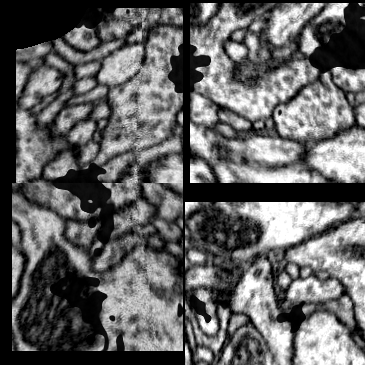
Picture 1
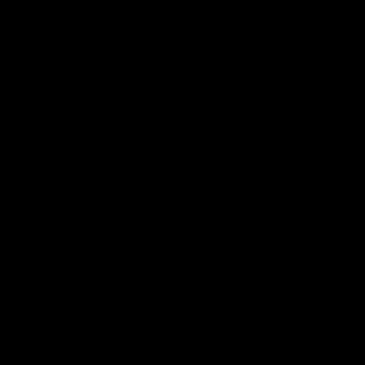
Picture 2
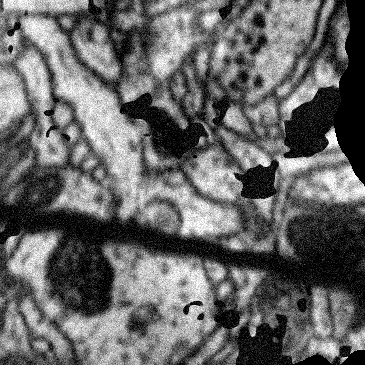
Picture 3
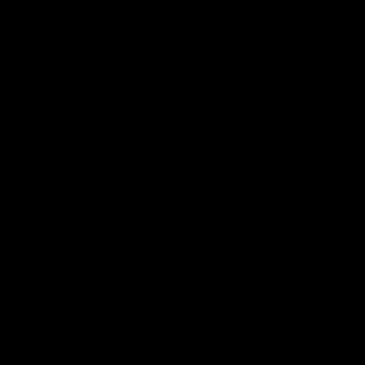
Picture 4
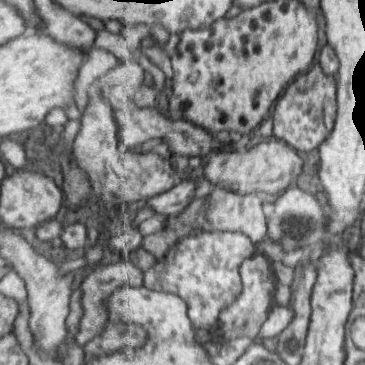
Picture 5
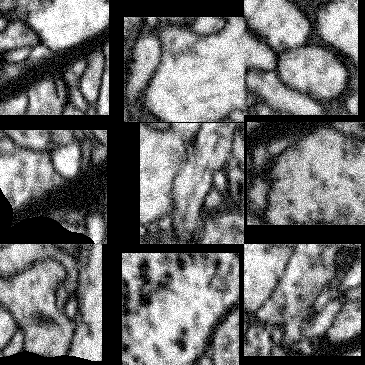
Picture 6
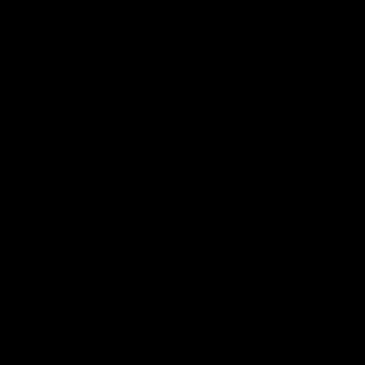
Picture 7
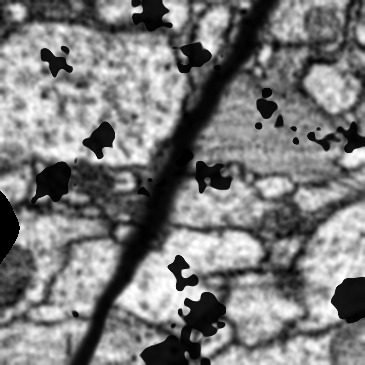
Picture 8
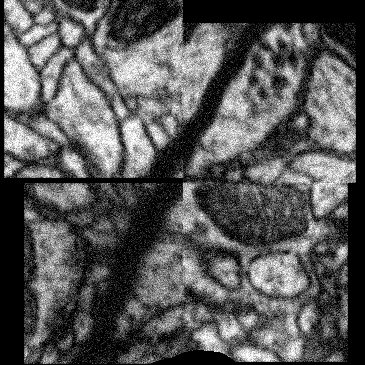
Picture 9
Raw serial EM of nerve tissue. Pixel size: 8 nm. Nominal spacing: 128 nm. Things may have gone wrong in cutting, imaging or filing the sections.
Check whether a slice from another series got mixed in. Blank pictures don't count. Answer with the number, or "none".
8

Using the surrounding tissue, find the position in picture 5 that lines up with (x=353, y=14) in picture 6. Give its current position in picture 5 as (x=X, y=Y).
(x=56, y=151)

